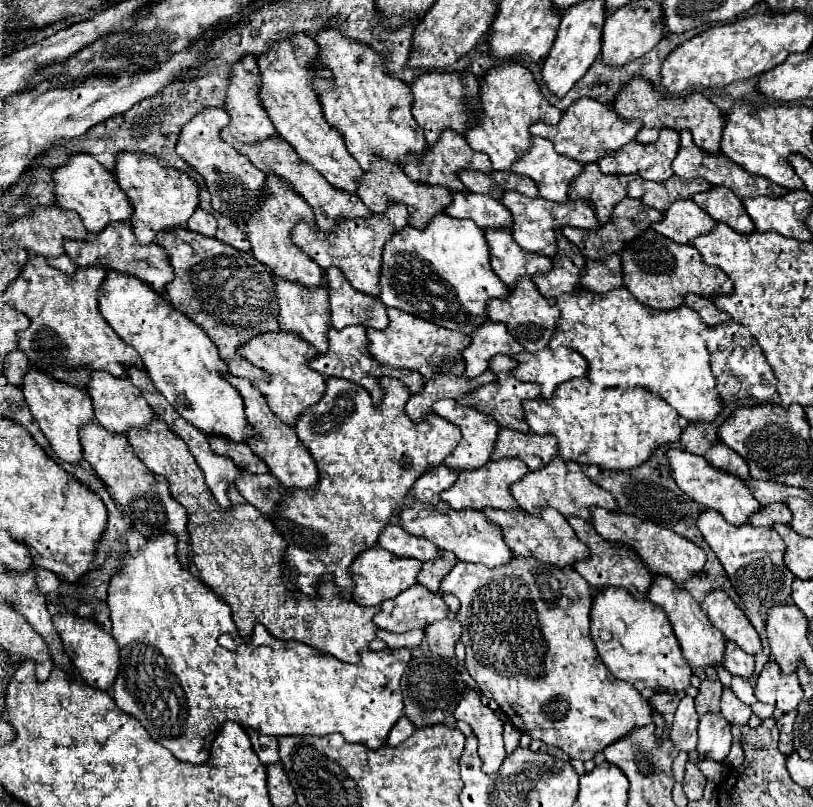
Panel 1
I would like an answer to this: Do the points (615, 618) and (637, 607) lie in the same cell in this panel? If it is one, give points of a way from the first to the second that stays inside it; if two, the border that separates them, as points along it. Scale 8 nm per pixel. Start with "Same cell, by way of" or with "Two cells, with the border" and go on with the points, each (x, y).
Same cell, by way of (621, 607)

